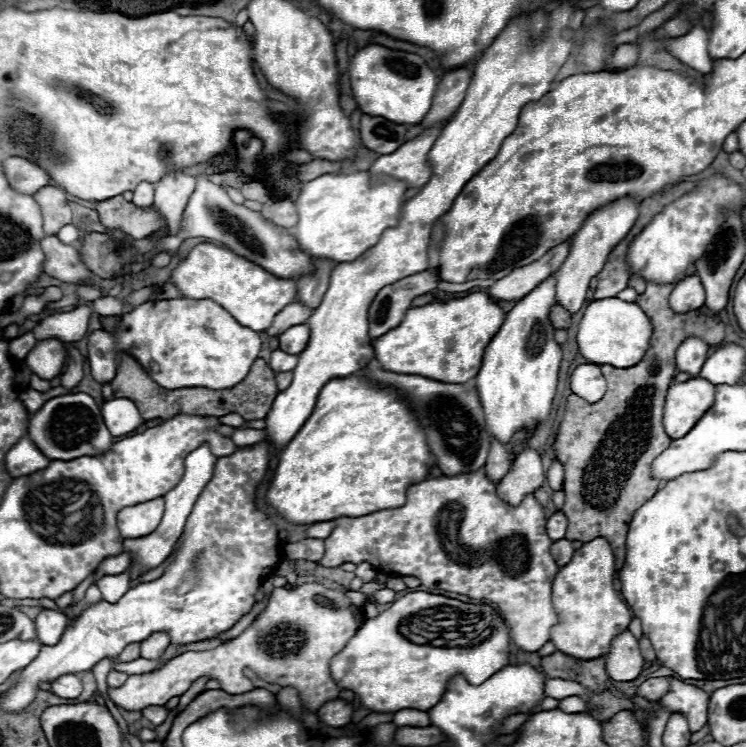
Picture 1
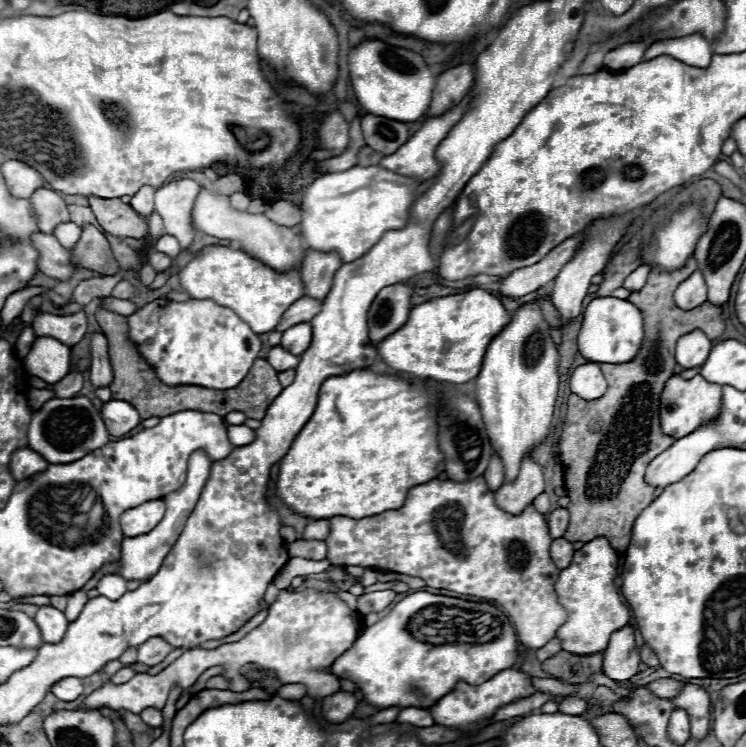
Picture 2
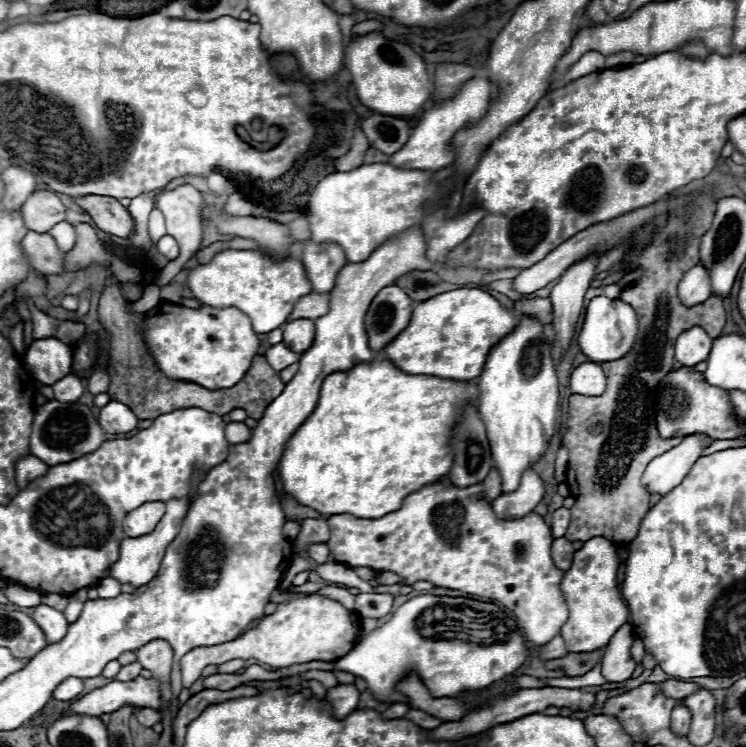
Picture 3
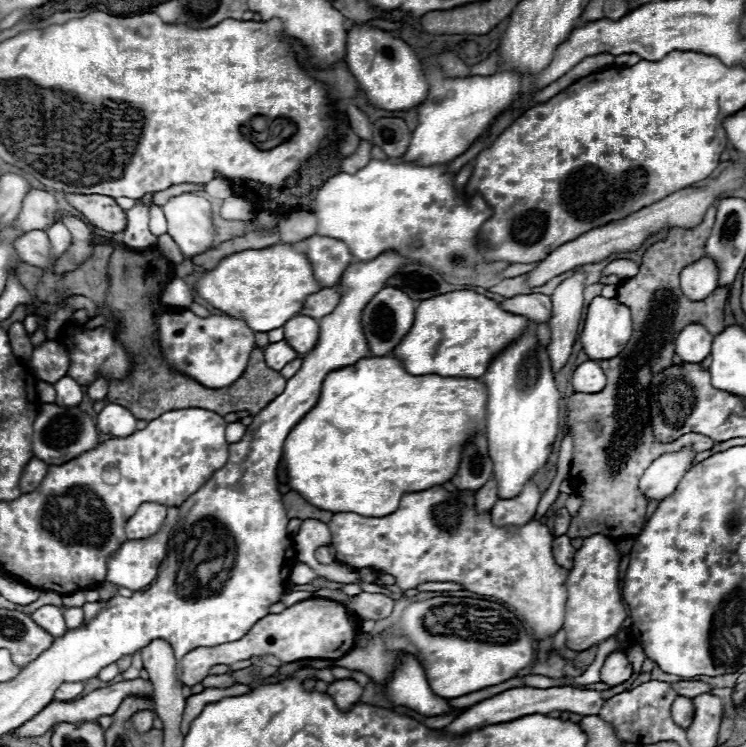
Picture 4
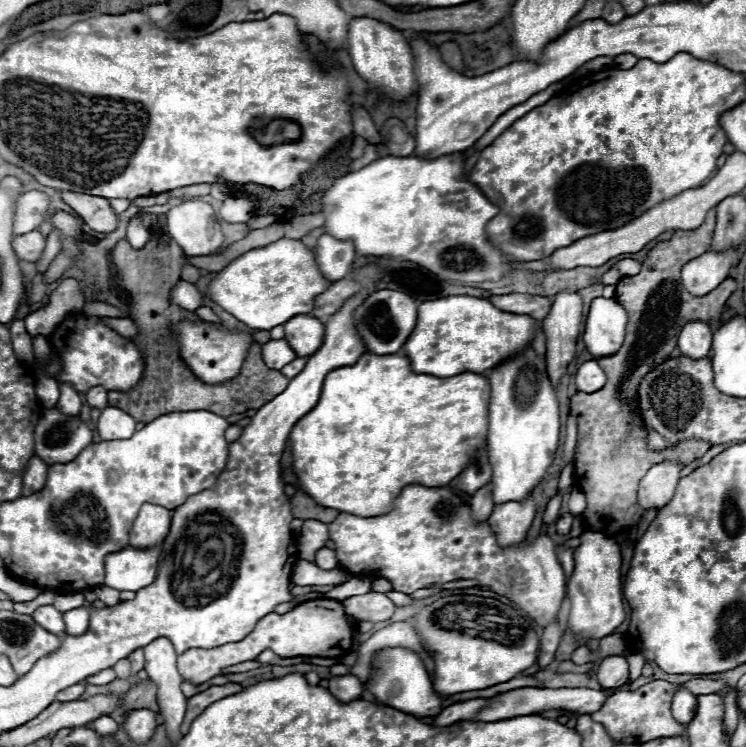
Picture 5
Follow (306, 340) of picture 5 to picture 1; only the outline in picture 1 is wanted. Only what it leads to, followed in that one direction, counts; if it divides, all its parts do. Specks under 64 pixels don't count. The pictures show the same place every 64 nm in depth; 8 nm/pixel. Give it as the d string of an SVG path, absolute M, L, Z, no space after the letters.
M296 324L296 326L288 328L284 334L280 334L278 338L280 338L280 348L284 352L300 354L302 348L306 348L306 344L310 340L310 328L306 324Z

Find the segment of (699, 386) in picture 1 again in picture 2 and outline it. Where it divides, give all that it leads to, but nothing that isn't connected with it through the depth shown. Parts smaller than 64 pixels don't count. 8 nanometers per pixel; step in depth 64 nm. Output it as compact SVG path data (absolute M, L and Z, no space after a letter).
M674 374L664 384L660 394L660 426L666 436L682 438L700 426L716 420L722 410L722 386L706 382L700 374L690 380L684 380L680 374Z

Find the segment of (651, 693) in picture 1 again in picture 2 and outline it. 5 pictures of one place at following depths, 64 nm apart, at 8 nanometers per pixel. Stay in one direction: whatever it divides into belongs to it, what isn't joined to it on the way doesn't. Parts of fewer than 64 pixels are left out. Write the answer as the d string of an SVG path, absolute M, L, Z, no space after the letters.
M660 678L660 680L654 680L648 684L648 688L656 694L656 696L662 696L662 698L674 698L682 692L684 684L678 682L678 680L672 680L672 678Z

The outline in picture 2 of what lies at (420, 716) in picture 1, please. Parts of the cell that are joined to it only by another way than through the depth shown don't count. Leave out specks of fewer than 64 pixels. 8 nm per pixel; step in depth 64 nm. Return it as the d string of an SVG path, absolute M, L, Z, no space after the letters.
M404 708L398 716L398 722L408 722L408 724L414 724L418 728L428 728L428 726L434 726L434 718L430 716L428 710L424 708Z

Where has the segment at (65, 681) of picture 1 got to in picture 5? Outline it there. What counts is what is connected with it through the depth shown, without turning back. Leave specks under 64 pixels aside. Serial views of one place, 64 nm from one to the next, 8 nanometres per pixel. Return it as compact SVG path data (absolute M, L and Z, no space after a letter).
M74 684L74 686L64 688L62 692L58 692L56 700L58 700L58 702L72 702L72 700L80 700L80 696L84 694L84 690L86 690L86 686L84 686L84 684Z

